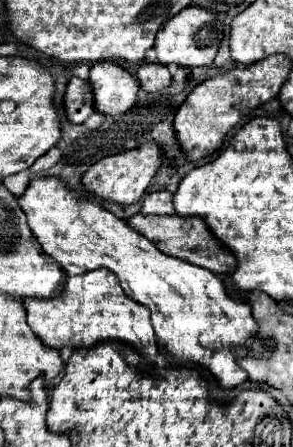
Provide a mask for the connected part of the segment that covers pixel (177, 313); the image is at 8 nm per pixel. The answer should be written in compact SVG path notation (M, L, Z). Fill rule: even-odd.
M46 177L34 179L26 193L18 197L18 203L42 249L68 275L84 275L100 267L110 269L120 279L124 293L148 307L156 339L162 341L164 349L178 361L206 367L220 383L220 389L228 391L248 381L238 359L270 355L272 343L260 335L250 303L230 299L220 275L156 251L148 239L132 231L114 213L102 209L98 201L76 195L56 177Z

